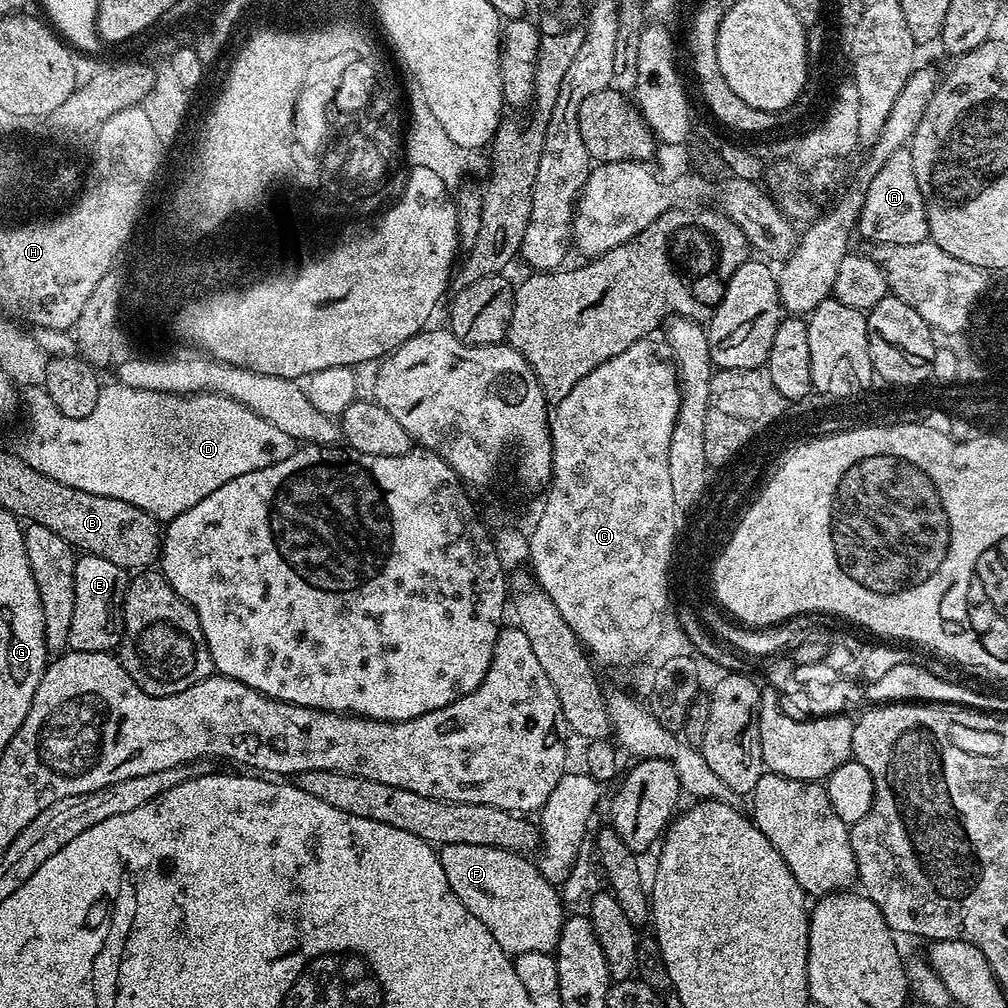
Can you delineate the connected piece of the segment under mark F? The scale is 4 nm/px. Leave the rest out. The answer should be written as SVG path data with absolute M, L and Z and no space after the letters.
M446 844L439 849L442 870L446 870L446 882L450 882L450 890L458 894L458 902L494 934L494 942L502 946L502 950L515 958L518 954L530 954L531 951L552 952L560 940L562 926L566 919L564 904L560 901L557 885L540 873L540 869L527 855L502 850L494 846L470 846L469 844Z

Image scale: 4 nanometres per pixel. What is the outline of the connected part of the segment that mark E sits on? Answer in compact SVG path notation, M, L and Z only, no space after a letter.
M87 554L76 561L74 570L74 619L70 621L68 648L74 652L112 652L120 647L120 635L124 632L124 592L128 589L129 573L106 558Z

